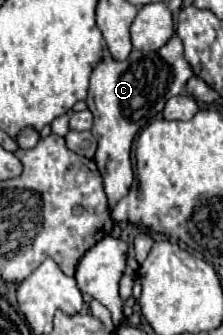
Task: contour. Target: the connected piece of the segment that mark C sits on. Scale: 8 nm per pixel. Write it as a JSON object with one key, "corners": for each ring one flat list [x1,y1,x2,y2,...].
{"corners":[[176,34,158,52,144,54,140,50,132,50,126,62,116,62,110,54,106,54,106,58,94,68,90,76,90,90,86,104,94,114,92,134,96,136,98,142,94,160,104,180,104,194,108,198,108,208,114,208,118,200,122,200,128,194,134,182,130,150,136,132,162,112,166,100,182,92,192,74,194,72,182,54,182,42]]}

